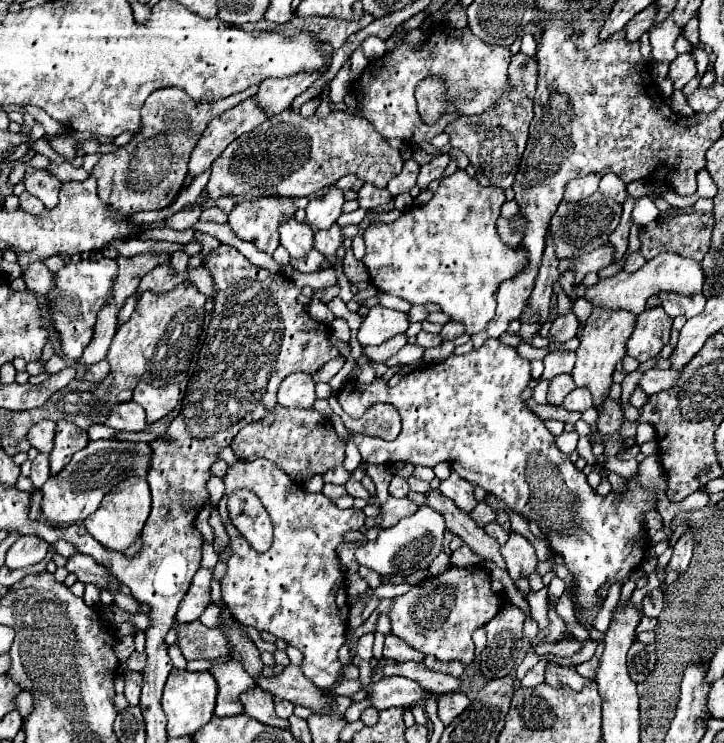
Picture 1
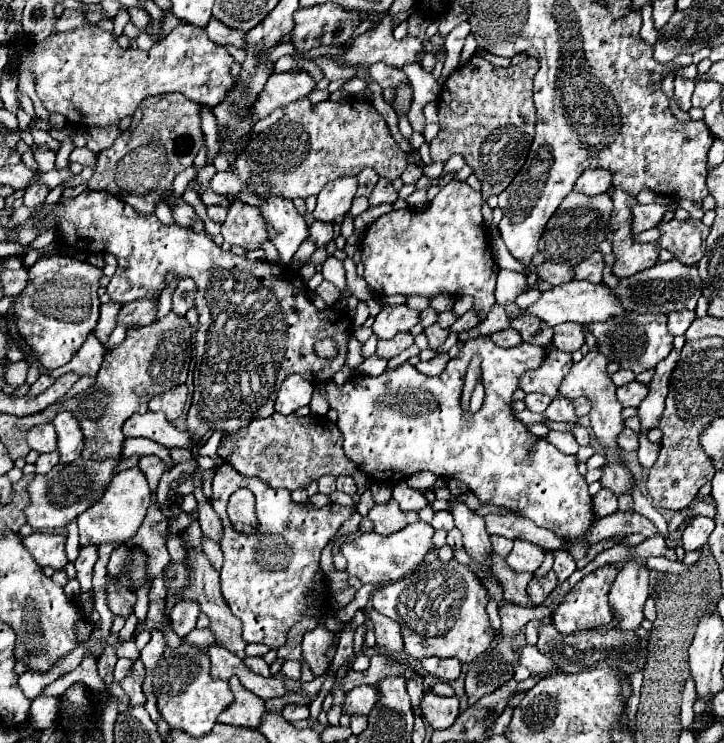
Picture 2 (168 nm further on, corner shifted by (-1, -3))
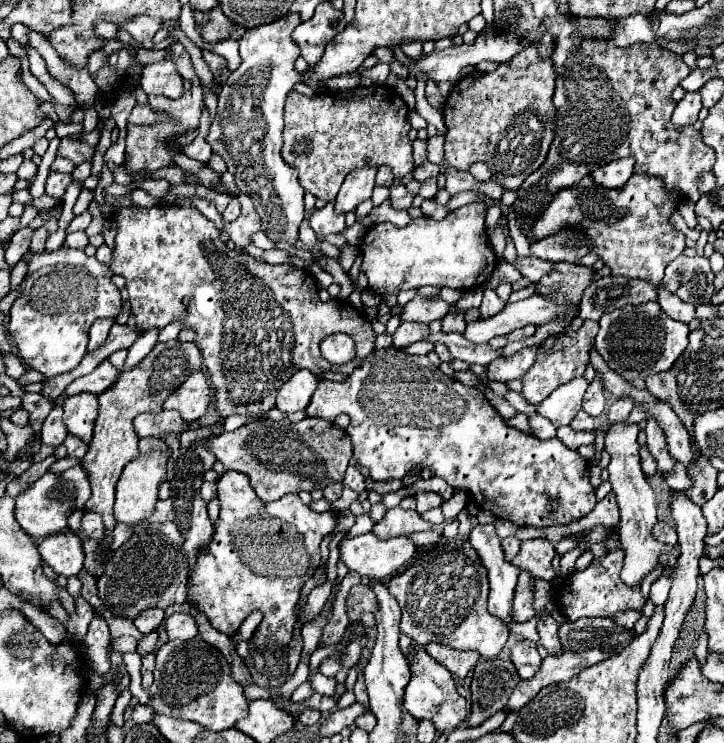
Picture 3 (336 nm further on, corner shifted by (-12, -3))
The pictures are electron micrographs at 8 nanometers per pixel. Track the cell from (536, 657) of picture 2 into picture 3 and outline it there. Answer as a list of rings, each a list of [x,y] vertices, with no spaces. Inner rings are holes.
[[[522,640],[512,648],[512,662],[520,674],[520,678],[532,678],[536,670],[540,668],[540,654],[536,650],[536,644],[530,640]]]

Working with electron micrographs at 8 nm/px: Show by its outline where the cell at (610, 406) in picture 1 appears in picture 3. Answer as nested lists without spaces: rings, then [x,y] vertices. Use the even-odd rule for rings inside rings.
[[[644,444],[640,448],[640,458],[642,458],[642,470],[646,477],[650,477],[657,472],[656,460],[652,460],[652,454],[648,454],[648,446]]]

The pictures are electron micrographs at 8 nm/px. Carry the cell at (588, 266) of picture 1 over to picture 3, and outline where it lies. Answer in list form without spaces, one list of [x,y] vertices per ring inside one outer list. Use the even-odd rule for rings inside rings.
[[[530,256],[530,258],[518,258],[516,262],[516,268],[522,272],[524,278],[528,278],[530,282],[538,282],[544,274],[548,274],[548,270],[552,270],[554,262],[544,262],[536,256]]]

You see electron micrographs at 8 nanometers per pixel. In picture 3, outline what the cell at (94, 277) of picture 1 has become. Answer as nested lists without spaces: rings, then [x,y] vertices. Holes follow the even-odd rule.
[[[60,248],[50,254],[32,254],[28,260],[28,274],[26,286],[20,298],[10,308],[10,324],[8,332],[20,352],[22,360],[42,372],[46,378],[64,374],[74,370],[86,354],[88,346],[88,326],[96,322],[96,318],[116,318],[122,310],[120,290],[110,282],[112,270],[100,264],[94,256],[86,256],[82,250],[68,250]]]

